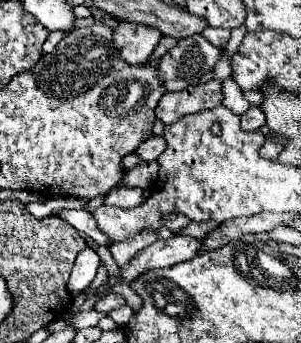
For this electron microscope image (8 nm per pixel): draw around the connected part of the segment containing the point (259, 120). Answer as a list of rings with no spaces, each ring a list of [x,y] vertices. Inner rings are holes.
[[[250,107],[248,113],[240,117],[240,125],[242,125],[242,131],[256,131],[262,125],[266,125],[266,117],[260,107]]]

